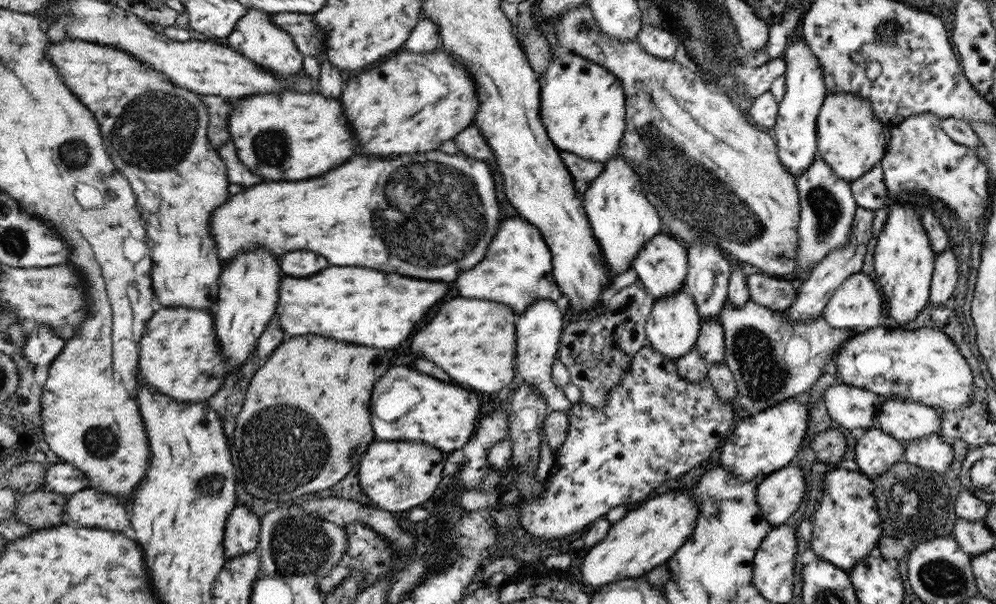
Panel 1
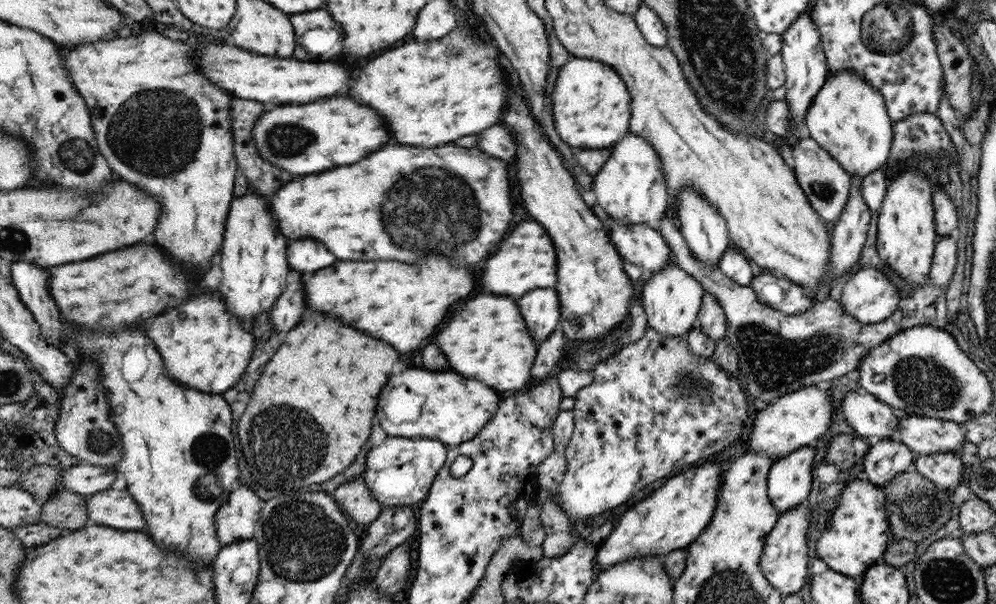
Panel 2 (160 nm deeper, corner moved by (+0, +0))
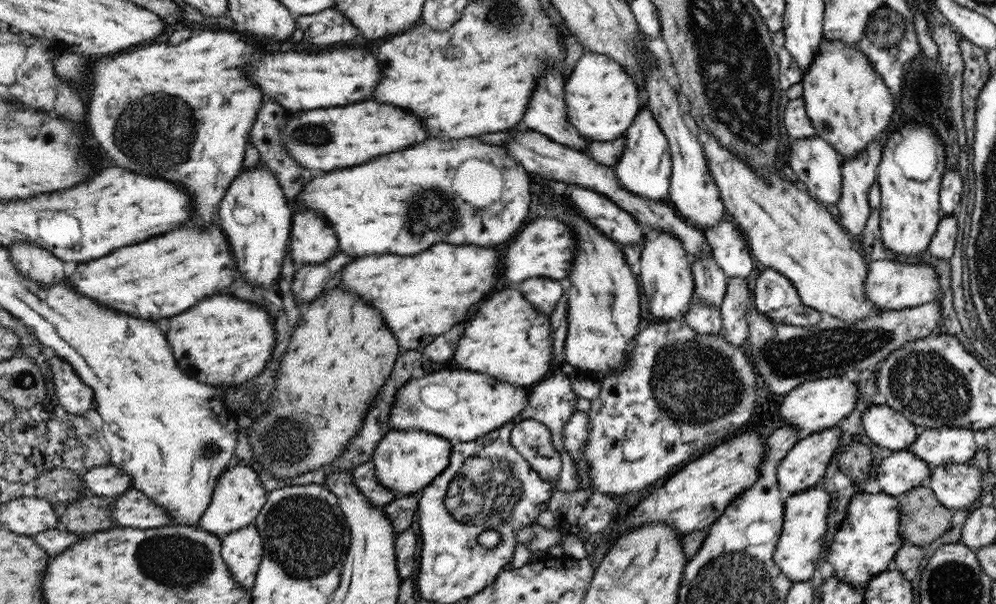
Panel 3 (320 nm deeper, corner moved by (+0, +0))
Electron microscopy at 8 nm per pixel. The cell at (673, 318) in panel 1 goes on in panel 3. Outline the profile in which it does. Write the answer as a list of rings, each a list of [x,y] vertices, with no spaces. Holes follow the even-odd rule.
[[[654,229],[644,237],[639,279],[648,299],[648,308],[655,322],[682,320],[694,300],[696,291],[696,281],[693,279],[692,264],[687,250],[678,237],[664,231]]]

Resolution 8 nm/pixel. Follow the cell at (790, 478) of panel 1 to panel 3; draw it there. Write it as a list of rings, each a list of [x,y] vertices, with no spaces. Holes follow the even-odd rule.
[[[832,427],[831,429],[810,434],[810,436],[805,436],[803,439],[798,440],[792,450],[788,452],[777,466],[777,479],[780,490],[790,494],[800,494],[800,492],[806,492],[806,490],[814,488],[824,476],[832,456],[840,452],[842,448],[840,441],[840,427]]]

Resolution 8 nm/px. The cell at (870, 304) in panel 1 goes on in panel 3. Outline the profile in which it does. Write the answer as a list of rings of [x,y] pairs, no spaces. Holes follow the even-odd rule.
[[[876,259],[870,261],[870,272],[866,278],[865,293],[882,311],[899,311],[920,306],[935,300],[940,294],[940,282],[935,268],[915,259],[912,261]]]

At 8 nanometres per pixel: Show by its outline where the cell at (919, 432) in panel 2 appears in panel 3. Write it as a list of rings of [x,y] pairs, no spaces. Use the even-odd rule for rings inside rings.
[[[920,428],[917,440],[908,448],[931,467],[966,464],[977,453],[974,434],[964,428]]]

